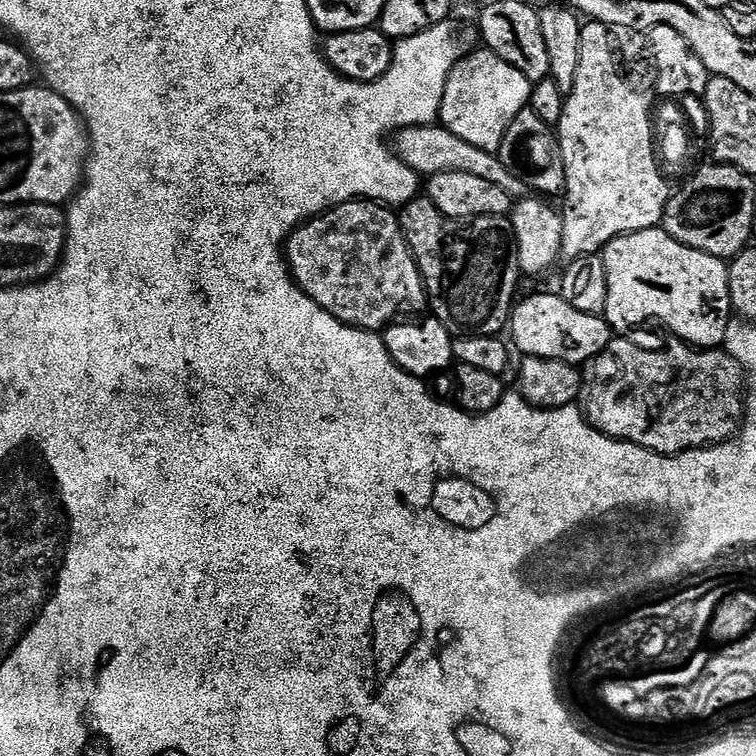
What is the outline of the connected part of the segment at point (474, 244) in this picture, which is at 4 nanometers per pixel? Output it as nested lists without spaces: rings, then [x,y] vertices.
[[[417,198],[409,200],[407,204],[399,209],[398,219],[400,222],[400,229],[406,238],[406,242],[410,246],[410,250],[416,259],[418,270],[424,279],[424,290],[426,293],[427,303],[432,304],[431,315],[435,319],[441,320],[448,328],[449,332],[459,334],[460,336],[500,336],[501,333],[509,327],[512,310],[517,303],[518,295],[516,296],[516,287],[522,281],[522,273],[520,271],[520,263],[518,262],[518,254],[516,253],[516,241],[512,239],[510,233],[512,230],[512,222],[508,216],[476,216],[472,220],[455,220],[449,216],[444,216],[438,209],[428,201],[427,198]]]

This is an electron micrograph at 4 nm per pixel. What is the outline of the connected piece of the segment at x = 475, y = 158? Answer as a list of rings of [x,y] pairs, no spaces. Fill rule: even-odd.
[[[424,124],[421,128],[401,128],[399,132],[395,133],[390,147],[398,159],[406,162],[406,166],[410,166],[413,172],[421,177],[427,178],[447,172],[474,174],[478,178],[484,179],[485,182],[494,182],[494,186],[502,186],[502,190],[506,190],[508,195],[513,198],[525,195],[524,183],[518,178],[514,178],[514,174],[510,174],[510,170],[506,170],[506,166],[502,166],[497,153],[487,152],[479,149],[478,146],[472,146],[470,142],[458,138],[446,127]]]

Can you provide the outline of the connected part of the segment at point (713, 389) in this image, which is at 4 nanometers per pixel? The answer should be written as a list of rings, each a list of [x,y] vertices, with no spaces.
[[[613,338],[608,351],[591,361],[592,377],[589,375],[586,380],[582,411],[592,427],[614,440],[628,440],[663,456],[723,444],[741,431],[746,411],[746,377],[729,352],[691,346],[681,347],[681,352],[651,352],[628,339],[632,338]]]

